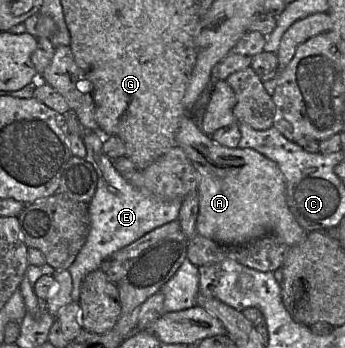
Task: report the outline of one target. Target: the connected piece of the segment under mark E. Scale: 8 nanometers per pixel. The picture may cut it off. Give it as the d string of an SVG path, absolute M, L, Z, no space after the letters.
M85 131L82 135L86 148L85 159L95 168L98 182L95 194L88 204L90 226L85 243L68 268L73 285L71 299L74 302L79 302L81 283L90 272L99 269L113 253L148 232L178 220L183 201L182 199L161 200L130 184L114 167L113 160L103 153L103 138L104 135L100 131Z

